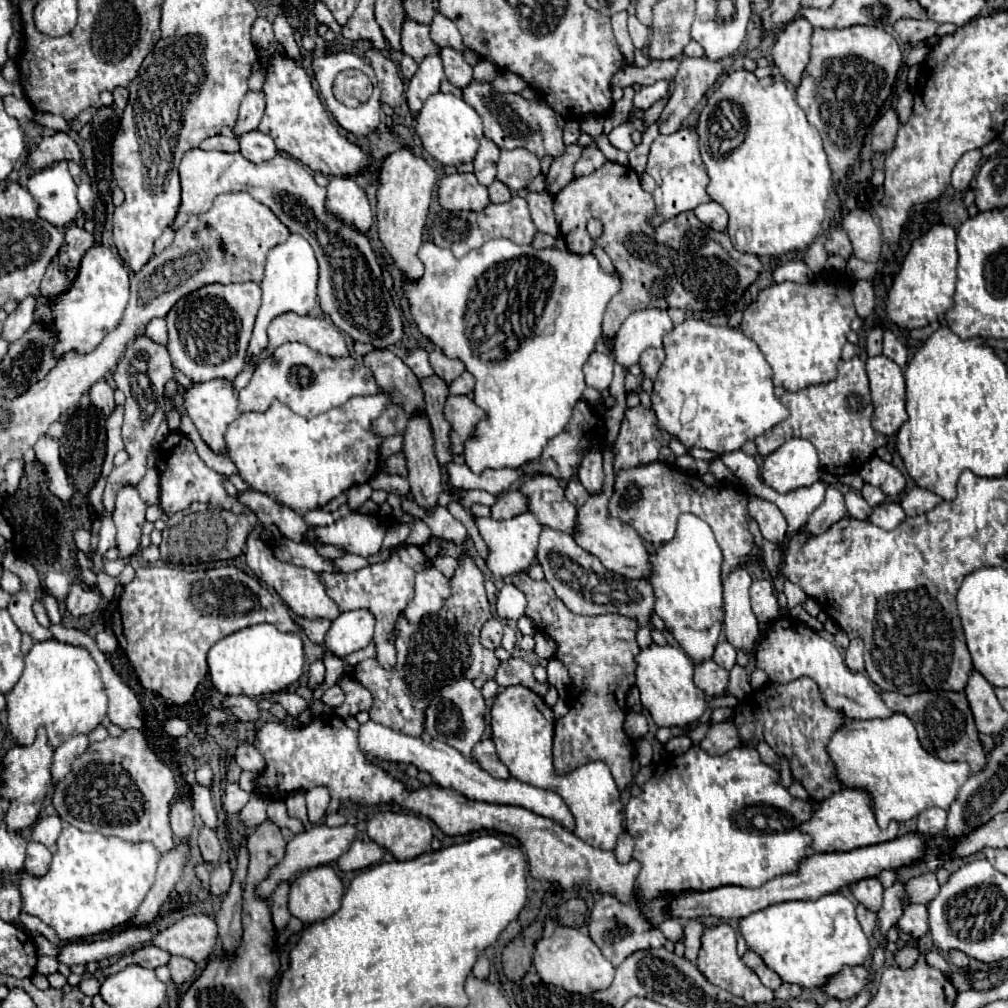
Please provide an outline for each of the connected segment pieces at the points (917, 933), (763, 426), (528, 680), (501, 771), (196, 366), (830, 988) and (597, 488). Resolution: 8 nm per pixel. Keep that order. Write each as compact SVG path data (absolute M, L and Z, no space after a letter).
M910 904L902 918L898 920L898 928L914 938L922 938L928 932L928 910L924 904Z
M686 318L670 334L666 334L664 350L666 360L662 362L662 370L654 382L652 406L658 416L658 424L672 436L680 438L686 446L700 446L718 454L732 452L738 450L746 440L754 440L778 422L786 420L788 410L774 396L772 370L768 362L762 358L758 346L754 346L754 342L750 342L740 328L710 326L704 320Z
M510 658L510 660L504 660L498 670L496 670L496 678L494 678L500 686L508 688L508 686L516 686L516 684L522 684L522 686L528 686L530 690L534 690L536 694L544 696L548 690L550 690L550 684L542 684L534 678L532 674L532 666L520 658Z
M482 738L474 750L472 750L472 760L484 768L488 774L494 774L494 778L508 778L508 770L506 766L498 760L496 756L496 748L494 748L494 742L490 738Z
M254 282L226 286L206 284L180 298L166 316L168 352L174 366L194 382L206 382L214 378L226 378L232 382L244 368L246 342L250 340L258 306L260 286Z
M854 966L854 968L846 968L840 974L832 976L822 988L832 998L848 1000L848 998L854 998L866 986L866 982L868 982L868 968Z
M590 452L582 460L578 478L580 478L582 486L590 494L600 494L602 492L602 486L604 486L604 470L602 470L602 454L600 452Z

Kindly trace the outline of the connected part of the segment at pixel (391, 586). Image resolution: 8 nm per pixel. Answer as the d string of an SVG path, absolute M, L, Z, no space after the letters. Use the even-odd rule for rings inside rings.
M402 546L400 550L392 550L390 558L380 564L370 564L366 568L360 568L350 574L330 574L320 572L318 578L326 586L326 592L330 598L338 604L340 612L366 608L376 618L376 630L374 630L374 644L376 644L376 660L382 668L392 670L396 666L396 648L390 642L390 634L394 630L394 622L398 614L406 608L406 604L414 596L414 576L418 570L426 566L426 556L420 546Z

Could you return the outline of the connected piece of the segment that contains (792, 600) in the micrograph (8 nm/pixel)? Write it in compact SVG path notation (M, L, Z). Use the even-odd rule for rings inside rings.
M784 580L784 594L786 594L786 598L788 598L788 608L794 608L794 606L802 604L802 602L808 598L806 592L804 592L800 586L792 584L790 580Z

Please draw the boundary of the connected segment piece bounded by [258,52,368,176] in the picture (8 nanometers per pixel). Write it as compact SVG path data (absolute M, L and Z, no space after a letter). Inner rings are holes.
M274 52L266 66L266 76L262 84L262 94L266 100L266 110L258 130L274 138L280 152L304 162L314 172L326 176L350 176L358 174L368 166L368 156L352 144L346 136L336 132L336 126L328 118L316 90L310 84L304 68L282 52Z

